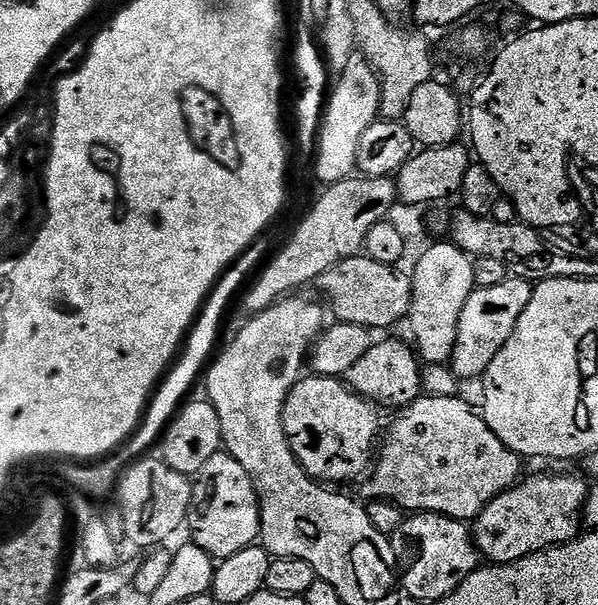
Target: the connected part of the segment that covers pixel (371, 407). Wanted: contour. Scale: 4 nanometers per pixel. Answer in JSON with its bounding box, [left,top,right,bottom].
[282,375,382,483]

